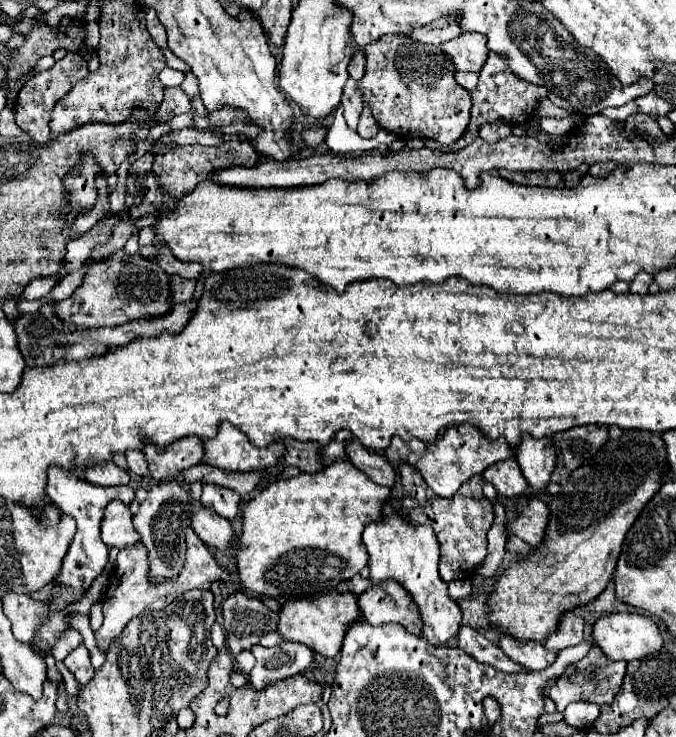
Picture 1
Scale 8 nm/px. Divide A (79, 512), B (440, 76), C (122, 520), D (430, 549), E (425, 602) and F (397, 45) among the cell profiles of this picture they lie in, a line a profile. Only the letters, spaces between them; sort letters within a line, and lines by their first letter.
A
B F
C
D E

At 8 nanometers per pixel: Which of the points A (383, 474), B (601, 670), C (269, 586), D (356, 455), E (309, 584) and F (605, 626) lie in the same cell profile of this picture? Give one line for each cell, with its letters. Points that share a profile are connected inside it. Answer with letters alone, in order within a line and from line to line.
A D
B
C E
F

